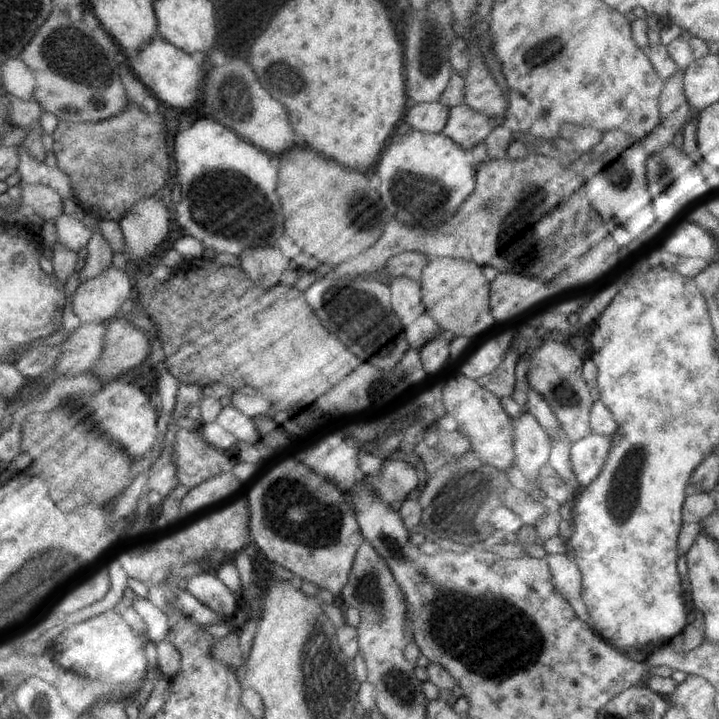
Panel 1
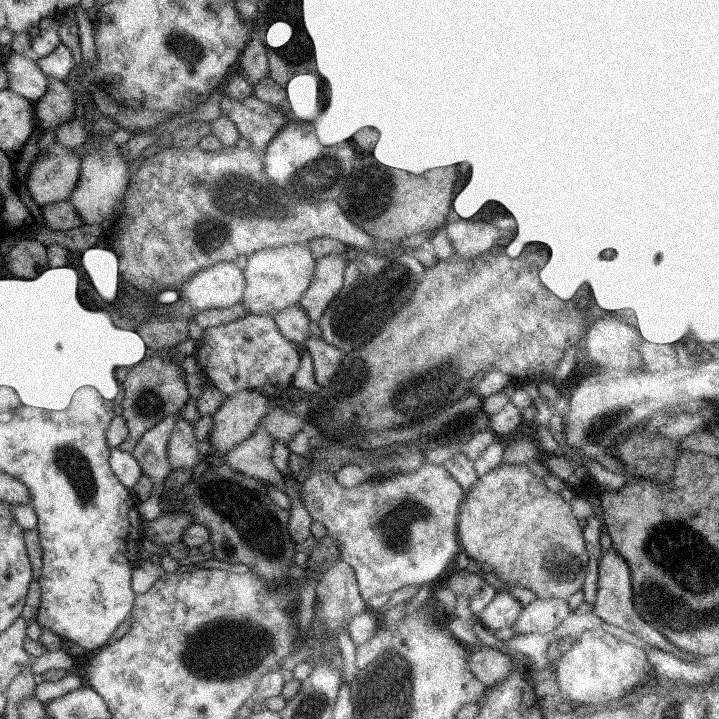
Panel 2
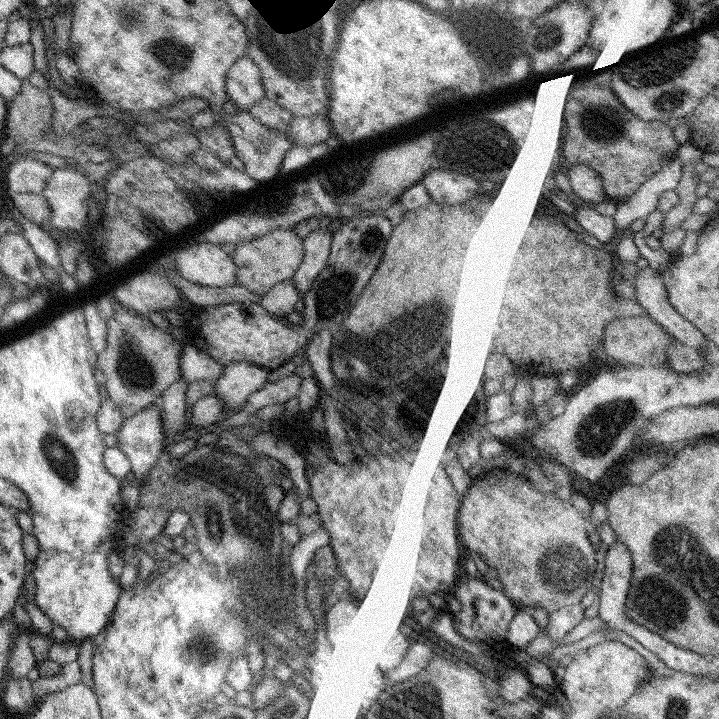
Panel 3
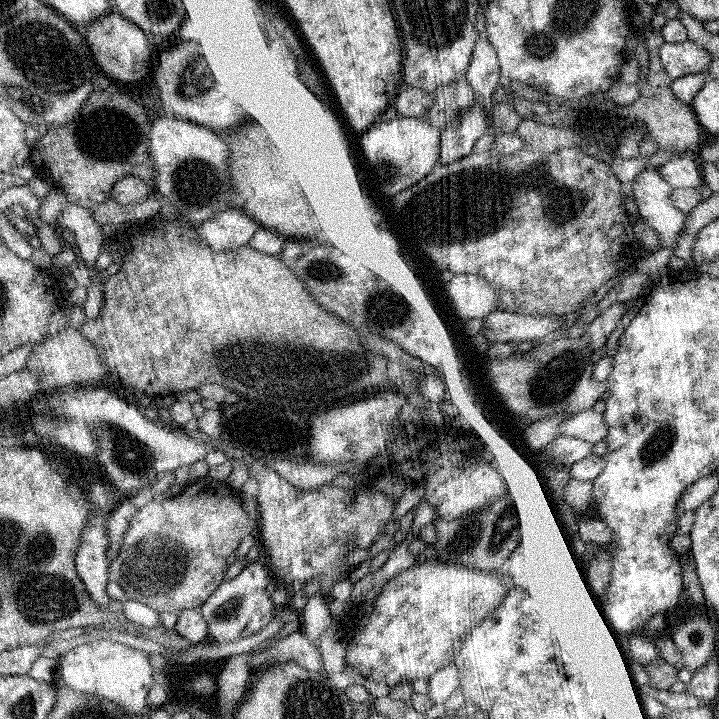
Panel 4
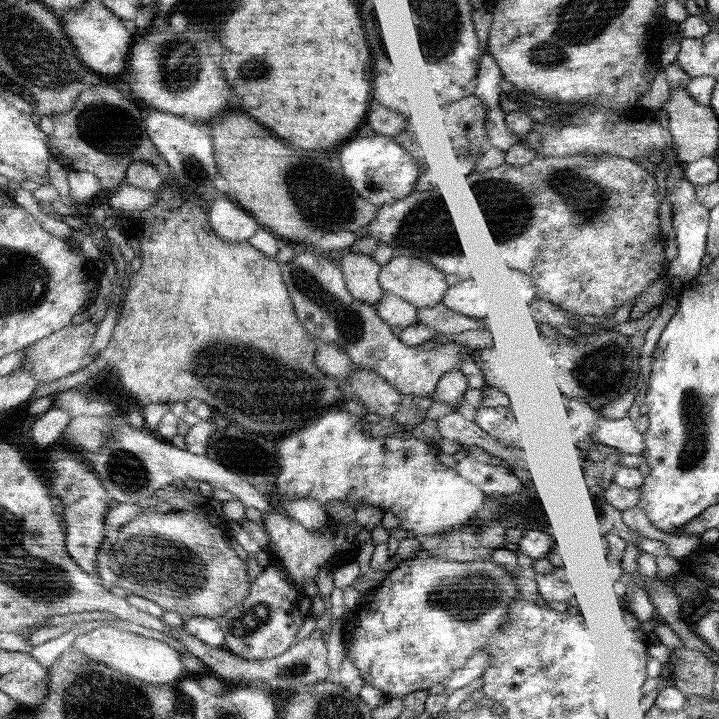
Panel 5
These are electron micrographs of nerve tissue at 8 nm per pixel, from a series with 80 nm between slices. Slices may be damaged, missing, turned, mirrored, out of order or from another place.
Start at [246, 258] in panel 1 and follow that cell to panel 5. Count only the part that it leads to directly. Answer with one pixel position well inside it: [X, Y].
[228, 219]

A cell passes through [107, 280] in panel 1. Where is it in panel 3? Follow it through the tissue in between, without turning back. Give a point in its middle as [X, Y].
[649, 295]

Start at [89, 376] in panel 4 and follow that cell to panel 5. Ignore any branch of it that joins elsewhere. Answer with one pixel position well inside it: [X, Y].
[69, 350]

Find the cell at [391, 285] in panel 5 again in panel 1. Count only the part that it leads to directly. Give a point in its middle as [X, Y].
[456, 293]

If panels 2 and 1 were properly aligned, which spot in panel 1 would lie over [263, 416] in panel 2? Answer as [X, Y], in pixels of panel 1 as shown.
[443, 398]

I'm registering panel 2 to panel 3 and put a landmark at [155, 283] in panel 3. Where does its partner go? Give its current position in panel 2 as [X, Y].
[180, 317]

